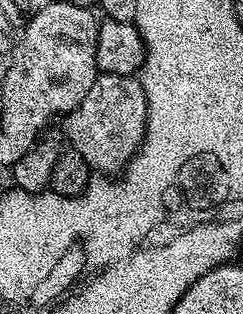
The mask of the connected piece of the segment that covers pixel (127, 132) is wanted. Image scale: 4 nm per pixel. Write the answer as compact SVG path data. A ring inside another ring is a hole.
M99 72L87 95L81 99L74 110L65 115L64 122L66 122L67 137L65 140L68 142L69 148L80 151L80 155L90 164L90 168L95 174L121 174L126 164L138 154L138 149L146 134L146 96L142 90L141 80L134 75L125 77Z

